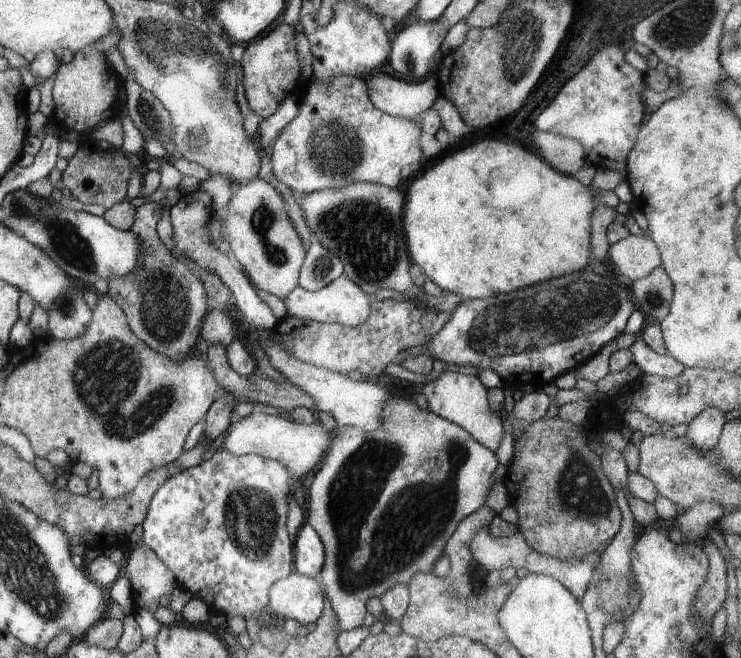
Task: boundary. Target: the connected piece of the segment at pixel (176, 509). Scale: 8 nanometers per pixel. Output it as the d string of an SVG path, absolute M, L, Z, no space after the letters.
M219 450L195 468L171 476L155 492L141 524L141 544L169 568L181 590L207 604L215 620L223 620L227 614L235 614L243 622L251 614L263 620L259 614L269 604L269 588L293 574L293 542L289 540L285 522L287 498L293 494L291 486L293 478L281 462L261 456L233 456Z

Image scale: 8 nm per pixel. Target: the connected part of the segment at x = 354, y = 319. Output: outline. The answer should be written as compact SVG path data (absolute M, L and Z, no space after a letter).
M345 274L329 282L319 292L307 292L301 286L297 286L293 292L289 292L287 298L283 298L283 304L289 318L299 318L303 322L319 322L319 324L341 324L345 328L363 326L371 314L371 304L367 300L367 294L357 284L353 284Z

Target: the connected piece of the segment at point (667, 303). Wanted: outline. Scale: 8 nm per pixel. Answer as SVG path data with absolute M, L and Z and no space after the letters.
M661 266L655 268L649 276L631 282L629 292L635 302L635 308L643 312L643 316L651 316L655 324L659 324L671 310L673 282Z

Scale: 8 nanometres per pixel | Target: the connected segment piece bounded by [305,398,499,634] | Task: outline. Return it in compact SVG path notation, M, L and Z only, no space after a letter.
M391 398L391 400L387 400L387 404L381 408L379 418L381 418L381 426L371 430L371 432L365 432L361 428L347 428L345 432L335 434L329 448L325 450L319 466L313 472L315 474L313 482L307 488L307 518L305 518L305 522L307 522L307 526L311 526L315 530L317 538L323 544L323 550L325 550L325 560L323 560L323 566L317 574L317 580L323 586L325 602L329 604L329 608L333 610L333 614L337 618L337 628L335 628L337 634L349 632L349 630L355 630L355 628L363 626L363 620L365 620L365 614L367 614L365 604L367 604L369 598L381 598L385 592L389 592L395 586L407 586L415 574L431 574L435 562L441 556L445 556L445 544L451 538L451 534L457 530L457 526L463 520L471 518L473 514L477 516L481 512L481 508L487 502L487 494L491 492L491 488L497 480L499 462L497 462L495 452L487 450L483 444L479 444L475 438L471 438L471 434L467 430L463 430L461 426L451 424L449 420L433 414L429 408L427 410L417 408L417 404L413 404L411 398Z

